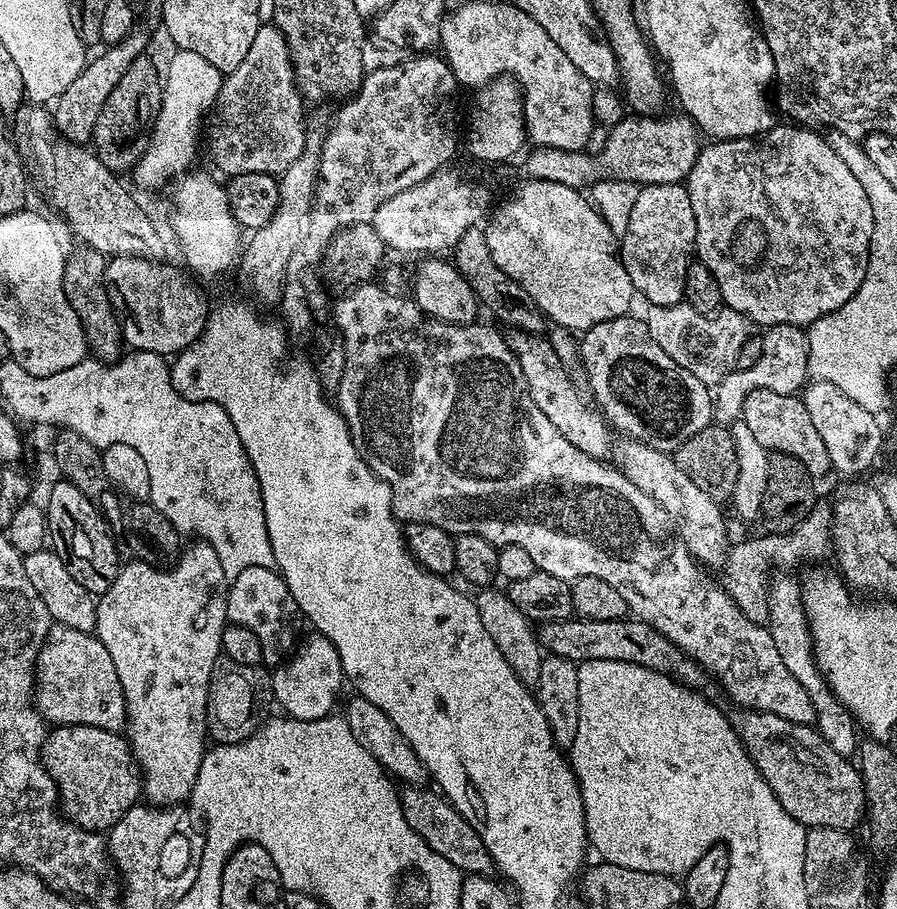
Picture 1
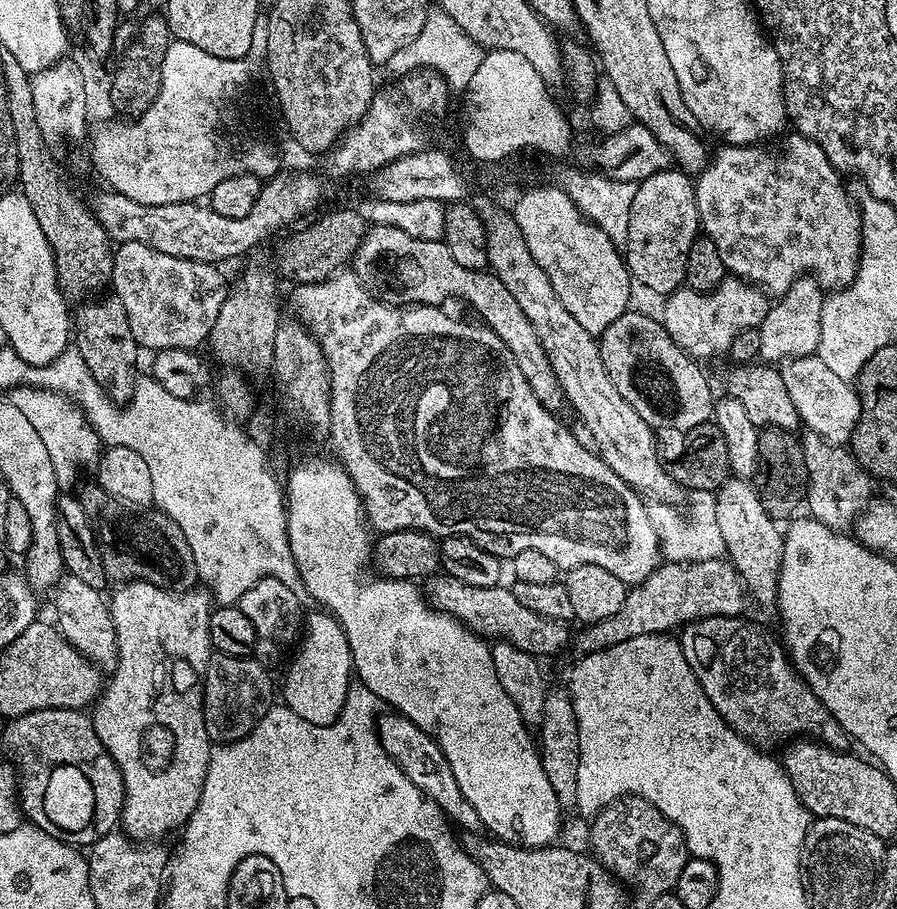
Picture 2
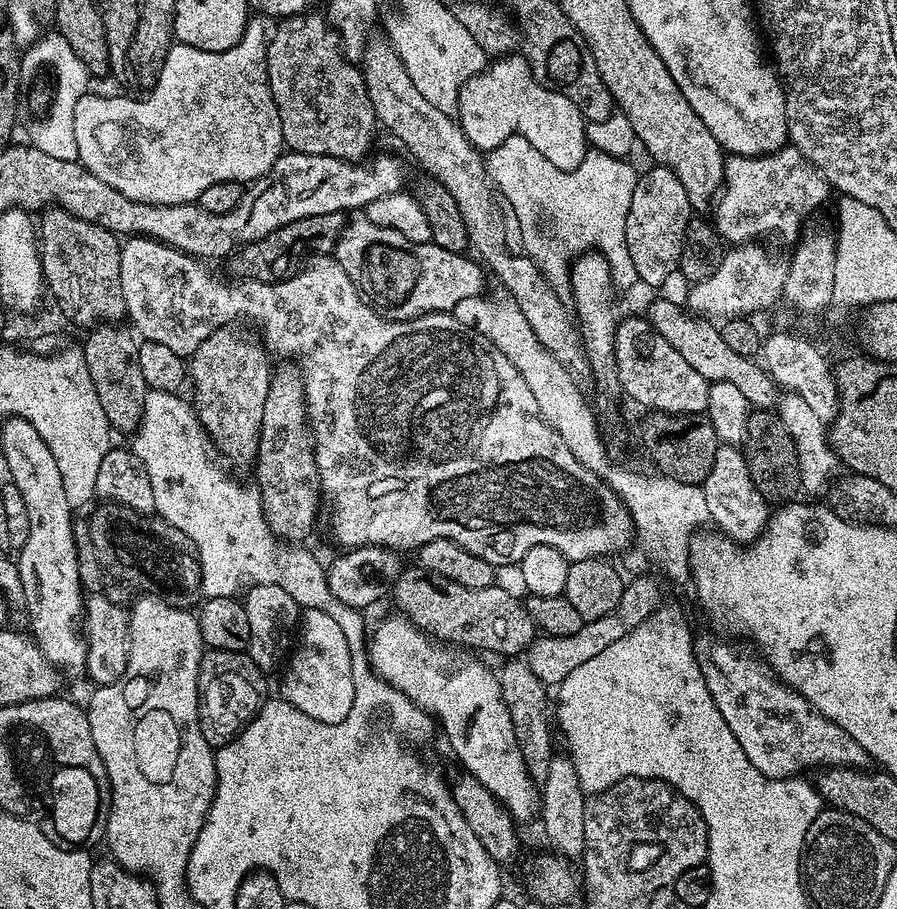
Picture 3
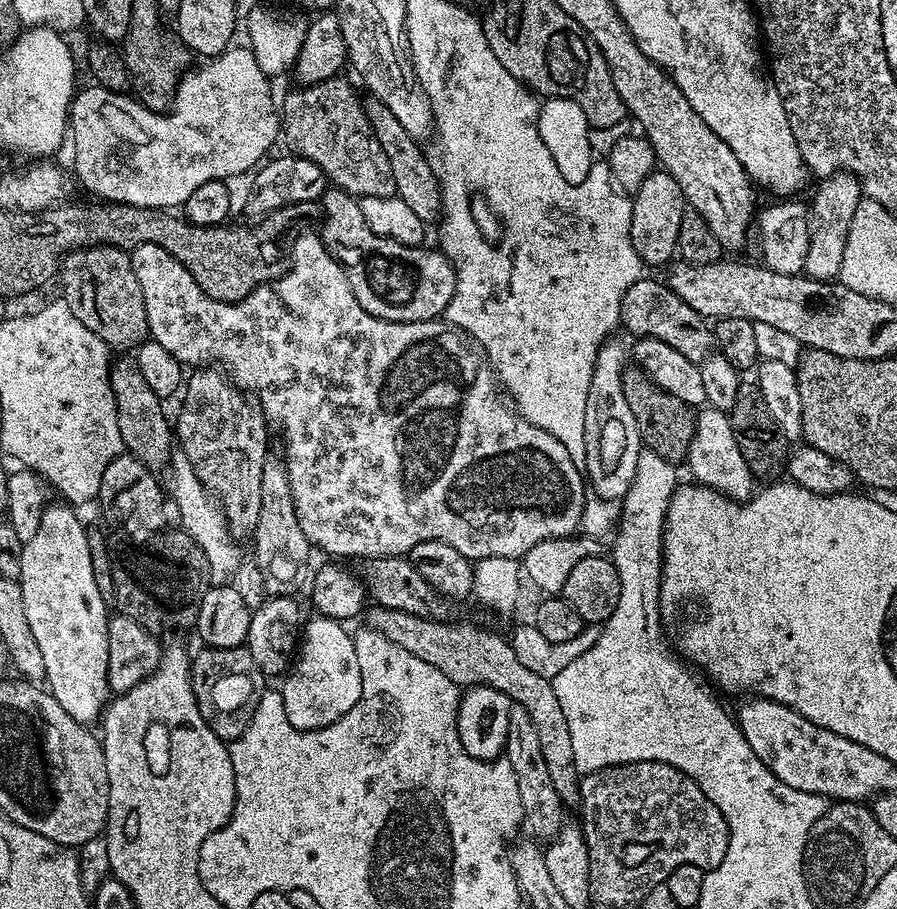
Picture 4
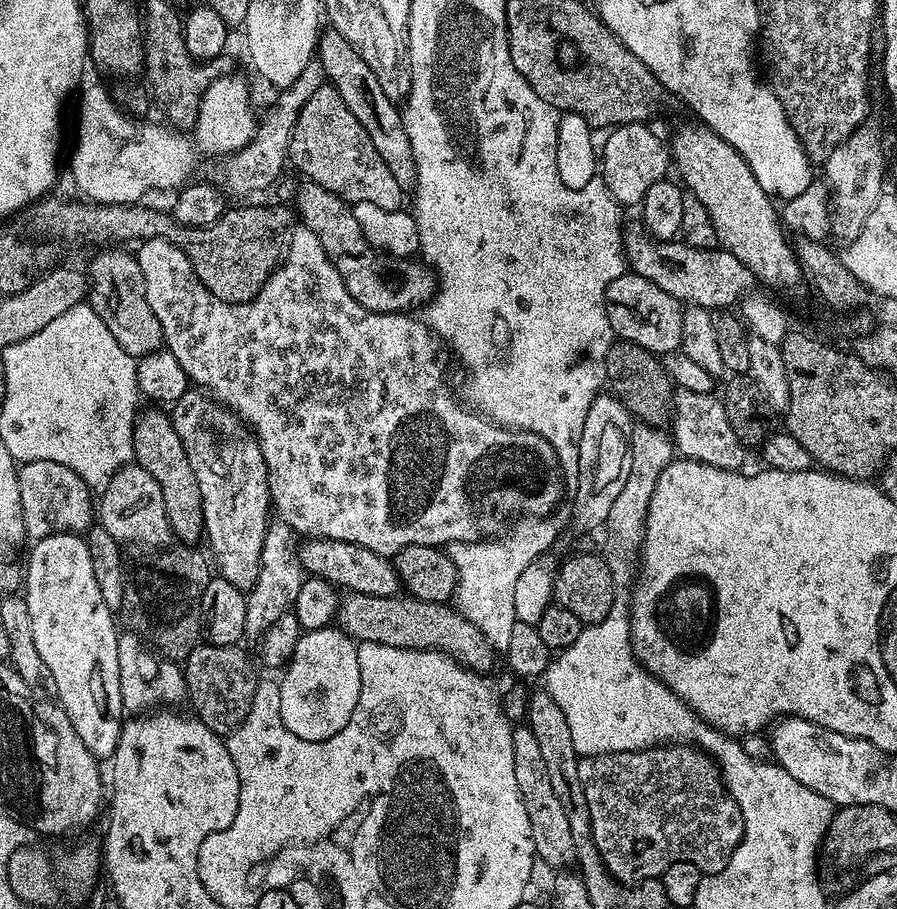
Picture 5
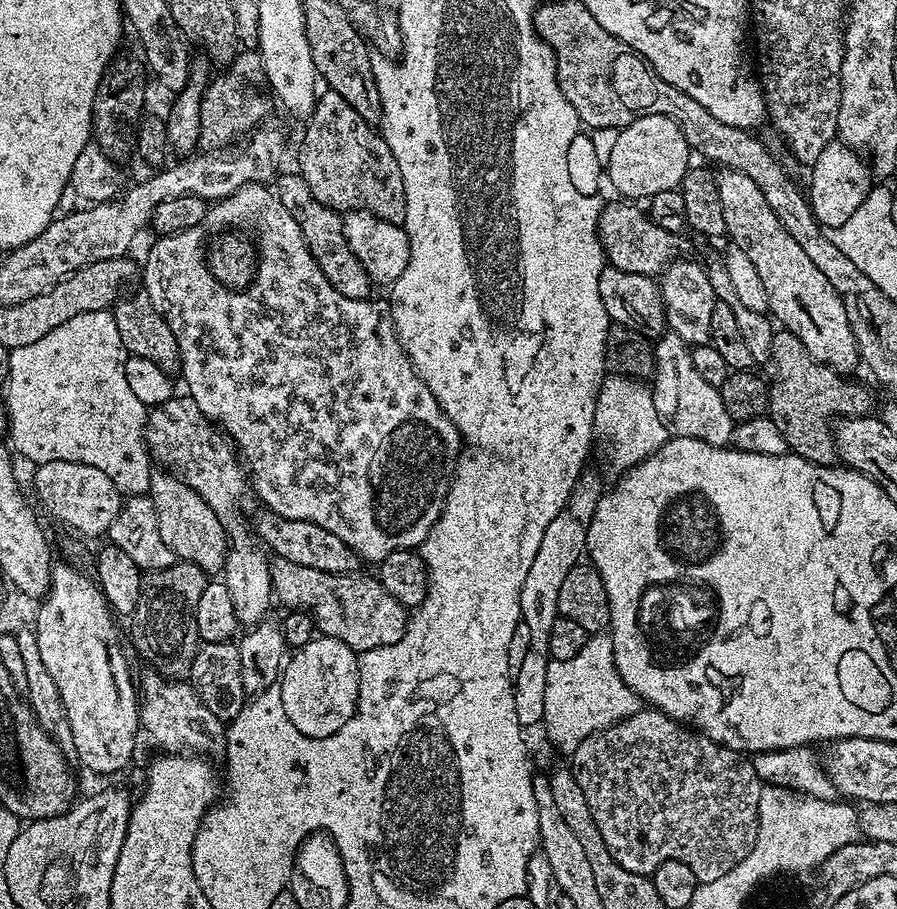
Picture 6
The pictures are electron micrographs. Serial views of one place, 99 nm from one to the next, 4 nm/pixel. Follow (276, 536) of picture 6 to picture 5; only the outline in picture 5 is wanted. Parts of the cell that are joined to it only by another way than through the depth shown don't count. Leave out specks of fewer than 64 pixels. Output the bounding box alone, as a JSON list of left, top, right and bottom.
[298,538,402,596]

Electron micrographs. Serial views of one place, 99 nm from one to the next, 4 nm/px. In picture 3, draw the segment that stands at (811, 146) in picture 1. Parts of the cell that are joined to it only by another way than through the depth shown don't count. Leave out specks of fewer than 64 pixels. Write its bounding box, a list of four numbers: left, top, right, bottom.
[714,146,828,246]

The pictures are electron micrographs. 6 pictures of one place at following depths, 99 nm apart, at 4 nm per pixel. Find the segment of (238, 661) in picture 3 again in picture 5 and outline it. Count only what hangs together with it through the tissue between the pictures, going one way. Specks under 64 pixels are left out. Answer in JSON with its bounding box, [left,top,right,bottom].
[182,642,258,738]

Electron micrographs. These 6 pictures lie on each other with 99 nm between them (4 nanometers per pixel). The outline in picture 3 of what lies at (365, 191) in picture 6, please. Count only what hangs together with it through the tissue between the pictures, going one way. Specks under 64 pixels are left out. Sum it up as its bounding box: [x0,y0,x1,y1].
[267,10,378,162]

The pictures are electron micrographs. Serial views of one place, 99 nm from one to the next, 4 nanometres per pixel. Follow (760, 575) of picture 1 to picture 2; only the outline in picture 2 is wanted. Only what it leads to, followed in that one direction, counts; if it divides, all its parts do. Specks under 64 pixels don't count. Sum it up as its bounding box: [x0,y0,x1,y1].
[580,558,748,654]

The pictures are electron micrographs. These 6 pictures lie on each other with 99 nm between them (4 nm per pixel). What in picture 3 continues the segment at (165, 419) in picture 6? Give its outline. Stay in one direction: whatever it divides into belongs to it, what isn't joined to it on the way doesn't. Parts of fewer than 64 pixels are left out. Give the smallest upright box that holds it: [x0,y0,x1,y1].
[190,326,274,465]

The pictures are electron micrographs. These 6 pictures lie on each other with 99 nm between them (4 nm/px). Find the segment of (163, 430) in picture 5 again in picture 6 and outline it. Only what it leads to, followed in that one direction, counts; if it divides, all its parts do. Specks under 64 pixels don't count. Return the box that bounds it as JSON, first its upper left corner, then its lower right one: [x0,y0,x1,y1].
[147,470,230,574]

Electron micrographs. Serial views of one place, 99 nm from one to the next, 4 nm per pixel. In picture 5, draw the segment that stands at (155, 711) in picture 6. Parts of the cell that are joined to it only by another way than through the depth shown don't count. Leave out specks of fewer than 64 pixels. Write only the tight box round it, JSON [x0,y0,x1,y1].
[118,630,188,714]

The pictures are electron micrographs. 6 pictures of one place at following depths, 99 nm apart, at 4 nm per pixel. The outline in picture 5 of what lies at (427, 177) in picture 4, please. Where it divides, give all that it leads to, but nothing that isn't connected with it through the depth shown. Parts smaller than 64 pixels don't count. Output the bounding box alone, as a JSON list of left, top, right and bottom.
[318,30,416,194]

